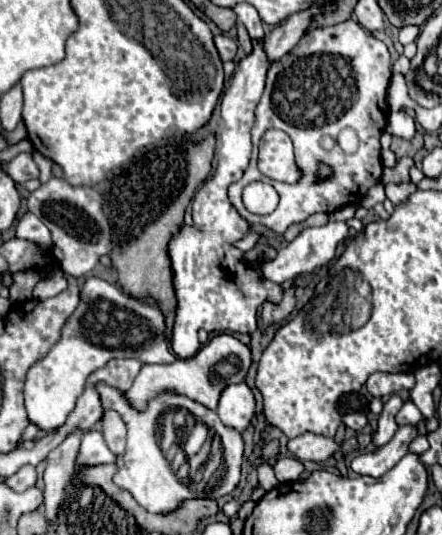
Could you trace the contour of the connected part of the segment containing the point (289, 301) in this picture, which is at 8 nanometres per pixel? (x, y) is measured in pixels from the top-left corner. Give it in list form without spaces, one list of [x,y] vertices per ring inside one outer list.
[[[295,285],[283,289],[283,297],[281,301],[273,303],[273,301],[265,301],[263,303],[263,323],[265,327],[273,321],[283,321],[291,315],[293,307],[297,305],[297,299],[295,299]]]

